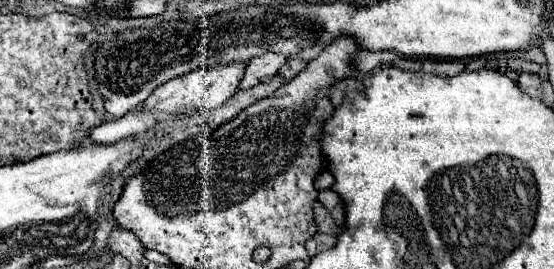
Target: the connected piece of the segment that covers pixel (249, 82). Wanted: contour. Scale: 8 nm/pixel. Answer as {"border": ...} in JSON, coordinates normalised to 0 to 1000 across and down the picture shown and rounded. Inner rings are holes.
{"border":[[[480,193],[473,208],[462,208],[448,230],[448,253],[440,268],[440,290],[433,305],[433,327],[455,327],[462,320],[473,290],[491,290],[505,268],[509,245],[520,238],[520,216],[509,201]]]}

